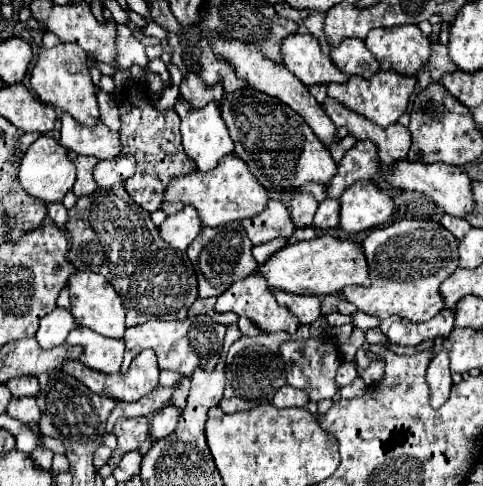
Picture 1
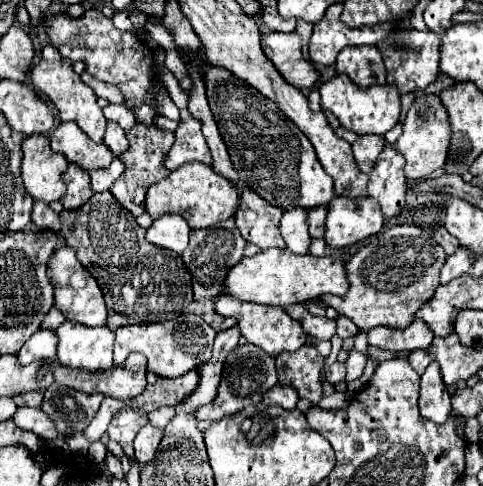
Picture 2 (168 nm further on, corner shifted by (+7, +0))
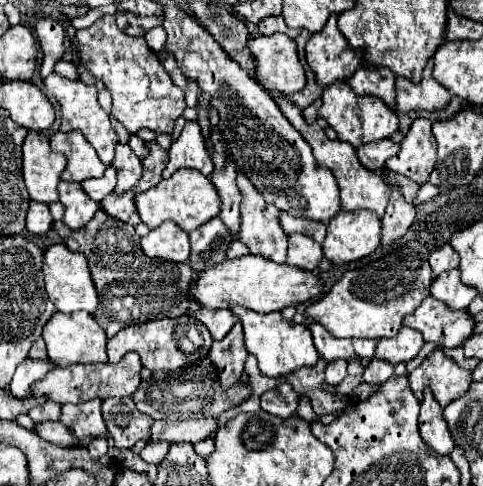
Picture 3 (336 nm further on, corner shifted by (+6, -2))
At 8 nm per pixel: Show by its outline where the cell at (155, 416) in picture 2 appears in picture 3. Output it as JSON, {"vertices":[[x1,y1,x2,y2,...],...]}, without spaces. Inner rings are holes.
{"vertices":[[146,442,146,448,142,450,140,458,146,462,146,464,152,464,152,466,160,466,168,454,168,444,166,442]]}

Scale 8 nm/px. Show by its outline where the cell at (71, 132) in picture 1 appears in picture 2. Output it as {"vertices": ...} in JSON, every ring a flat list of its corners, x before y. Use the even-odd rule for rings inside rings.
{"vertices":[[59,122,51,134,51,148,67,156,69,162,91,168,105,168,111,164,113,154,103,142,93,142,75,122]]}

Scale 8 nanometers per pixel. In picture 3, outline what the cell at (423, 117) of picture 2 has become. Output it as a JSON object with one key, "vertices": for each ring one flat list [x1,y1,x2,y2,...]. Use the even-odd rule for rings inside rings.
{"vertices":[[426,118,414,120,410,132,402,140,402,150,386,162,386,168,424,184,436,164,436,142,432,136,432,122]]}

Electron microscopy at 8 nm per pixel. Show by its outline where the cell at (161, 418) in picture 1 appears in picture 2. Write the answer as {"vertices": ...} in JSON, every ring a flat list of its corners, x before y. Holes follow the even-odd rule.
{"vertices":[[145,424,141,428,141,432,135,438,135,458,139,462,139,468,143,468,145,464,149,464,153,460,161,438,163,438,161,428,151,428,151,424]]}

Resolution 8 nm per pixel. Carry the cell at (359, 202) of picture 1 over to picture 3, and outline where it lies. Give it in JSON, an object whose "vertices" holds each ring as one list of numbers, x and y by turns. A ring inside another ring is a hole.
{"vertices":[[340,210,328,224,328,236,322,244,324,256,344,266,370,256,380,246,380,220,370,210]]}

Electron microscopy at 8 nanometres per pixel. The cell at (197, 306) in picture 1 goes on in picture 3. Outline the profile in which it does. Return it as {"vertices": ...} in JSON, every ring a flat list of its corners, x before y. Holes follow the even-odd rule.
{"vertices":[[200,308,196,312,192,312,192,316,196,320,200,320,212,334,214,340,222,340,230,328,236,324,236,316,232,314,232,310,208,310,208,308]]}

